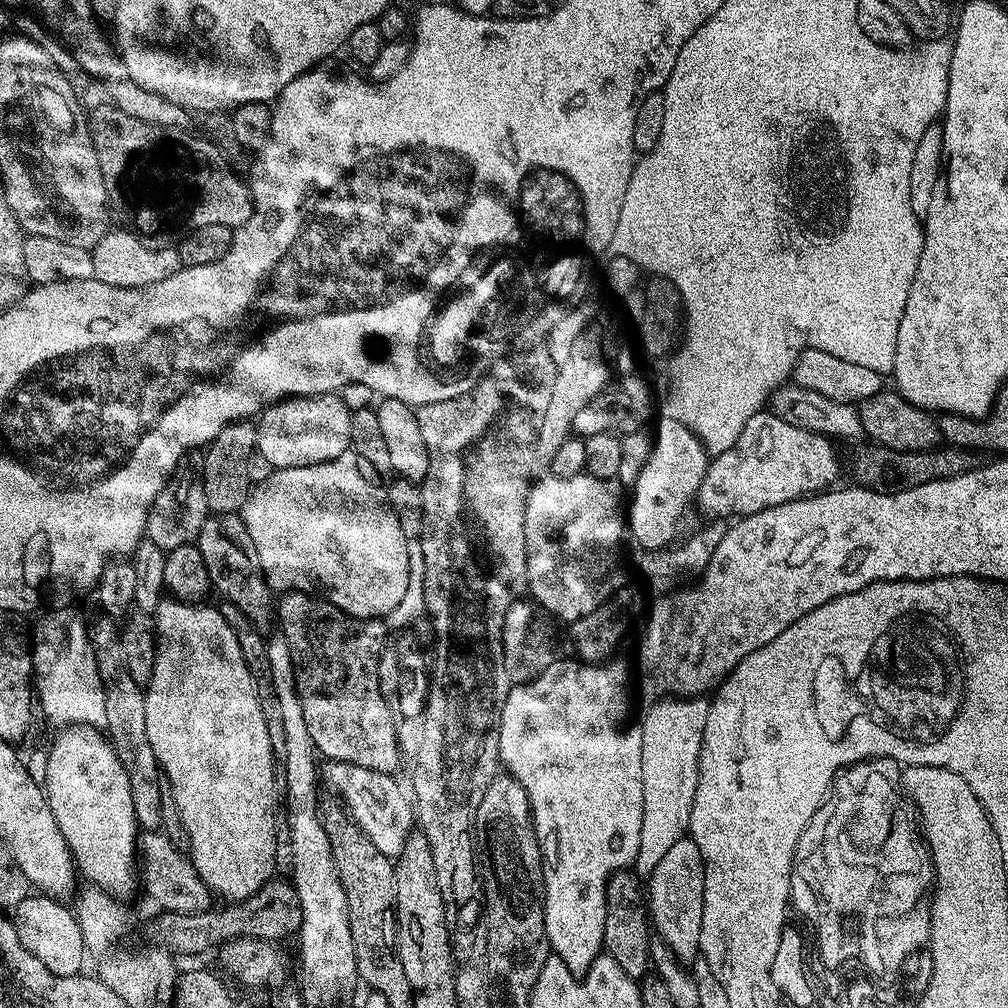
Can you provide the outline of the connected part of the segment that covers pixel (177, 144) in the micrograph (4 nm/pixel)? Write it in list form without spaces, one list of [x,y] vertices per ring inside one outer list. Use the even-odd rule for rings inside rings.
[[[108,102],[90,112],[88,131],[96,145],[111,211],[124,219],[123,227],[146,247],[179,245],[183,236],[202,226],[217,224],[235,230],[250,218],[249,185],[232,173],[223,154],[206,137],[195,136],[192,130],[160,128],[157,124],[130,118],[130,114]],[[147,156],[152,160],[160,156],[160,164],[144,164],[140,172],[136,172],[136,160]]]

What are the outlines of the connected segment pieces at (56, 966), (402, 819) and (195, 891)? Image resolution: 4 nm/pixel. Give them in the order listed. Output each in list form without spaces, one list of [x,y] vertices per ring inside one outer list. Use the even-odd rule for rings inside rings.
[[[29,894],[24,901],[17,904],[10,919],[18,930],[18,942],[46,966],[46,970],[54,970],[59,976],[75,976],[81,971],[86,957],[86,949],[82,942],[82,930],[76,921],[76,913],[67,903],[43,894]]]
[[[329,760],[323,765],[322,780],[333,788],[335,795],[348,809],[349,816],[389,858],[400,855],[402,846],[414,828],[414,804],[402,789],[396,785],[395,775],[378,770],[370,770],[366,766],[354,766],[350,762]],[[405,796],[405,797],[404,797]]]
[[[160,830],[143,831],[138,838],[138,870],[140,882],[156,902],[156,908],[166,912],[199,912],[209,907],[210,893],[198,878],[191,859],[183,851],[176,852],[174,840]]]

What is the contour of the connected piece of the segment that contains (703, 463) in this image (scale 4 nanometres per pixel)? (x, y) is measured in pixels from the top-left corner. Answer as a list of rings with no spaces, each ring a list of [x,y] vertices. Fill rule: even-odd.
[[[680,419],[664,420],[657,426],[652,453],[632,484],[633,504],[626,508],[630,536],[641,544],[645,553],[664,549],[675,541],[672,539],[679,534],[688,507],[693,507],[709,463],[708,449]]]

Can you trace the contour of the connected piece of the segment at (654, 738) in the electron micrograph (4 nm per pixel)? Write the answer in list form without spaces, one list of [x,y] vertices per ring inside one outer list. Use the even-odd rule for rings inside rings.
[[[665,698],[647,709],[640,721],[642,730],[642,838],[634,871],[647,878],[654,866],[674,846],[685,839],[692,823],[694,794],[700,778],[700,754],[704,751],[704,733],[708,731],[710,704],[704,698]]]

